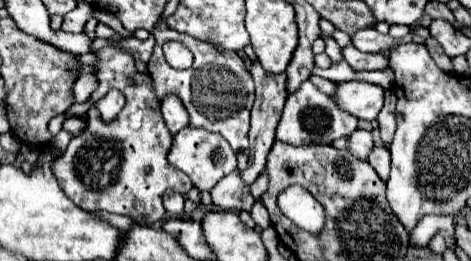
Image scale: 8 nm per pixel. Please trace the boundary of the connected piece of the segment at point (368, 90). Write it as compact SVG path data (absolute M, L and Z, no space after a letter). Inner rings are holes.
M341 81L335 83L335 95L331 99L341 111L373 121L383 107L383 87L365 81Z

